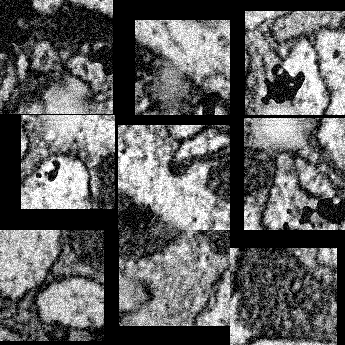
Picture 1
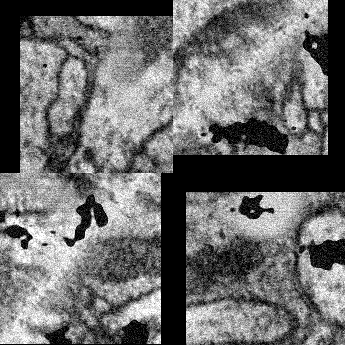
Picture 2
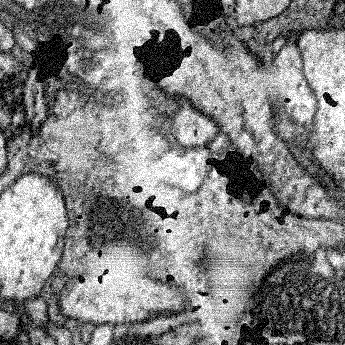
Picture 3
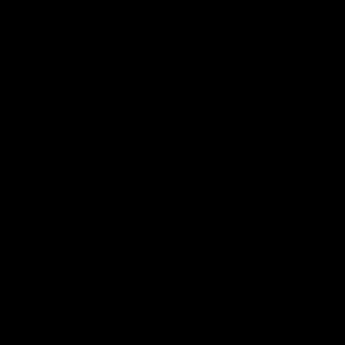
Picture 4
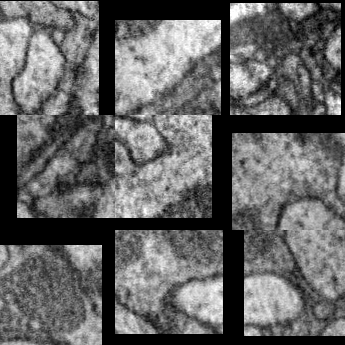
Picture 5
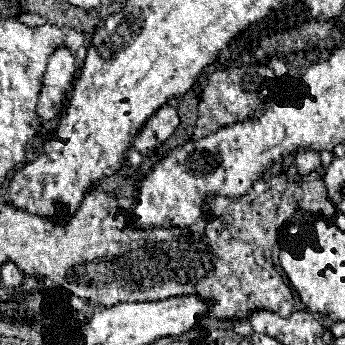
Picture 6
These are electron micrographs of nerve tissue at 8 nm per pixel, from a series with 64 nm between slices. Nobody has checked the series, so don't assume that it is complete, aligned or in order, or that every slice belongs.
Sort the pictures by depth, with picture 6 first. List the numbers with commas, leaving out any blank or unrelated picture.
6, 2, 3, 5, 1

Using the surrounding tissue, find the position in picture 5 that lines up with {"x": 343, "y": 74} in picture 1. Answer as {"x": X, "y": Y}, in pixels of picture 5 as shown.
{"x": 0, "y": 64}

